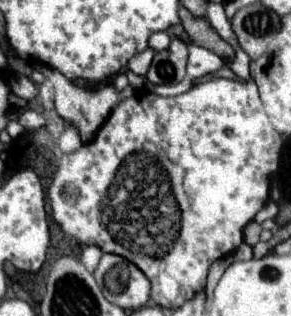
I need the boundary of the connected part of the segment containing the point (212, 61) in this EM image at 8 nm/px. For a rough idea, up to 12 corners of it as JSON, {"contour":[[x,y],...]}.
{"contour":[[190,44],[188,76],[198,80],[224,65],[220,56]]}

